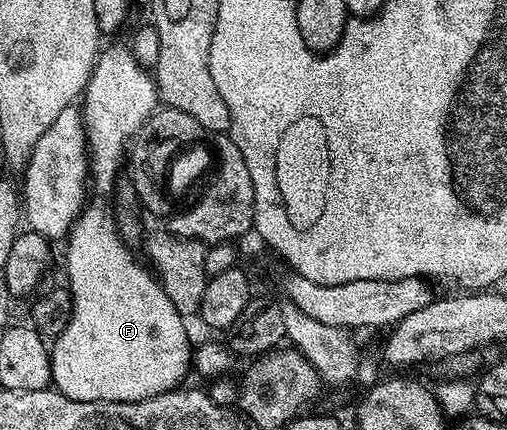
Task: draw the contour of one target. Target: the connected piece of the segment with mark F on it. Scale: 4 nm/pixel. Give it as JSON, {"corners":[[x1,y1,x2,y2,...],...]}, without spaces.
{"corners":[[85,205,67,235,67,242,66,286,72,295,72,313,66,328,50,346,51,385,62,396,83,402,137,402,177,389,188,370,190,374,194,362,194,342,188,339,185,315,170,304,170,296,166,296,164,287,154,280,153,271,128,251,131,249,116,228,113,211,104,206]]}

